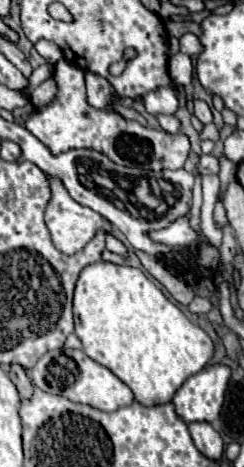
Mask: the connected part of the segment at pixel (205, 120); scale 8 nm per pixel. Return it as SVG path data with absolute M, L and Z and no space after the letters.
M196 100L196 104L194 104L194 114L196 114L196 118L198 118L202 124L210 124L210 122L212 122L210 106L208 106L204 100Z

